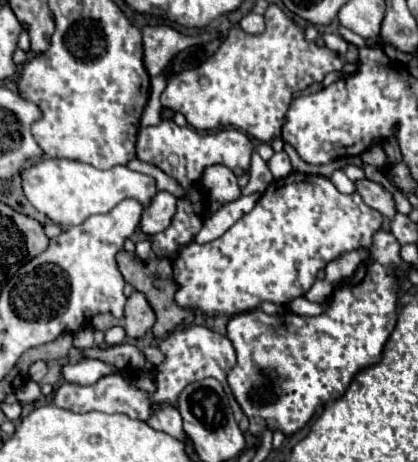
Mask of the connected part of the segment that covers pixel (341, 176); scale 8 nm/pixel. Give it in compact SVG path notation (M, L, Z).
M335 171L335 173L331 175L331 183L337 187L337 191L341 191L341 193L345 193L345 195L351 195L351 193L357 191L355 183L353 183L343 171Z

